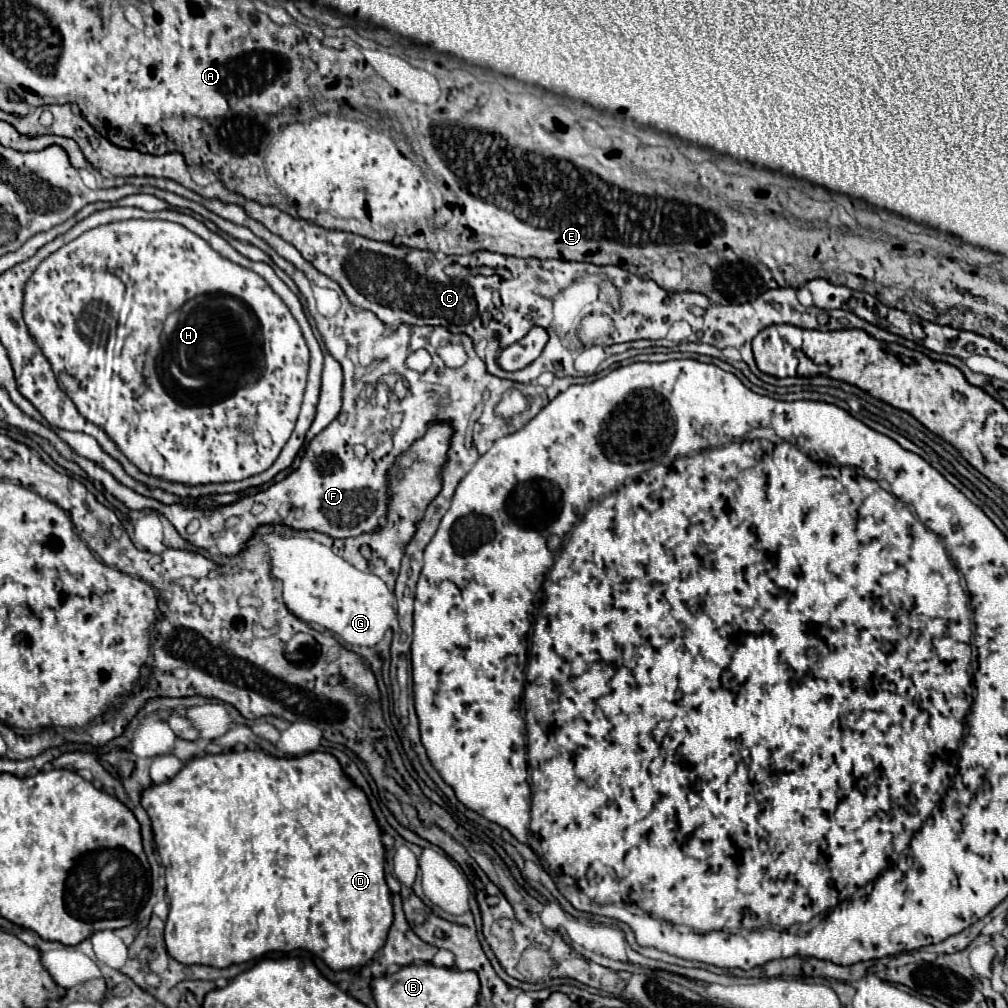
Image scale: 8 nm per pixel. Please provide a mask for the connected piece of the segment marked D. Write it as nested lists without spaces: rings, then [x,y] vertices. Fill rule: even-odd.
[[[228,751],[220,755],[196,757],[174,779],[146,789],[142,793],[142,807],[152,819],[152,831],[162,863],[168,863],[168,869],[164,873],[166,893],[170,897],[170,915],[166,919],[166,945],[168,953],[176,961],[184,965],[200,963],[214,967],[230,967],[260,959],[268,953],[290,953],[296,949],[306,949],[318,955],[332,971],[346,971],[368,965],[374,955],[384,947],[394,915],[390,889],[384,877],[382,833],[376,825],[368,797],[344,775],[334,755],[316,751],[302,757],[276,759],[272,755],[266,755],[264,751]]]

